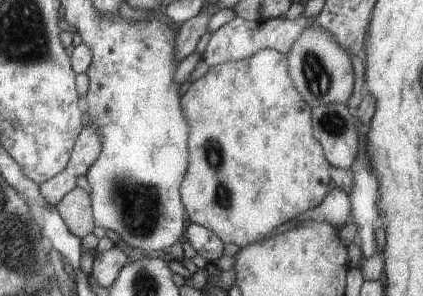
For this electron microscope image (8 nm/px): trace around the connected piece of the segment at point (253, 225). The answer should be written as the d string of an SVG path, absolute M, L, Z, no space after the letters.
M265 48L251 57L211 66L207 75L194 81L180 97L180 104L189 126L188 168L180 196L193 224L209 228L225 243L244 248L263 241L273 229L317 207L328 194L331 165L315 139L312 107L295 87L285 54Z

